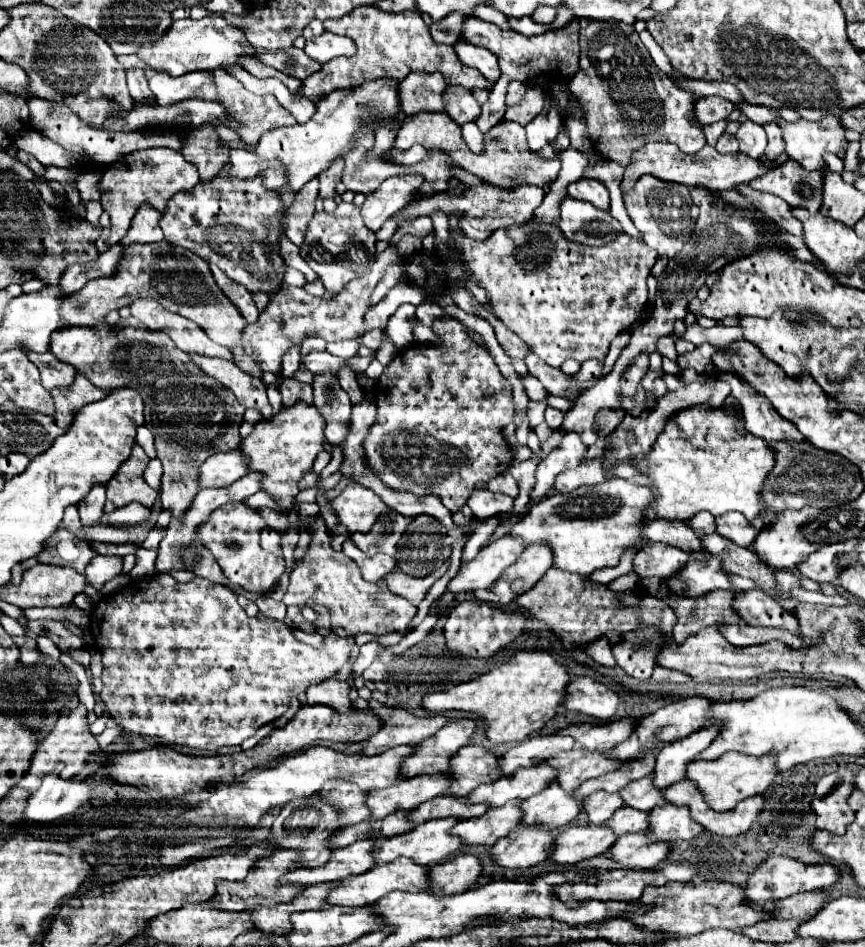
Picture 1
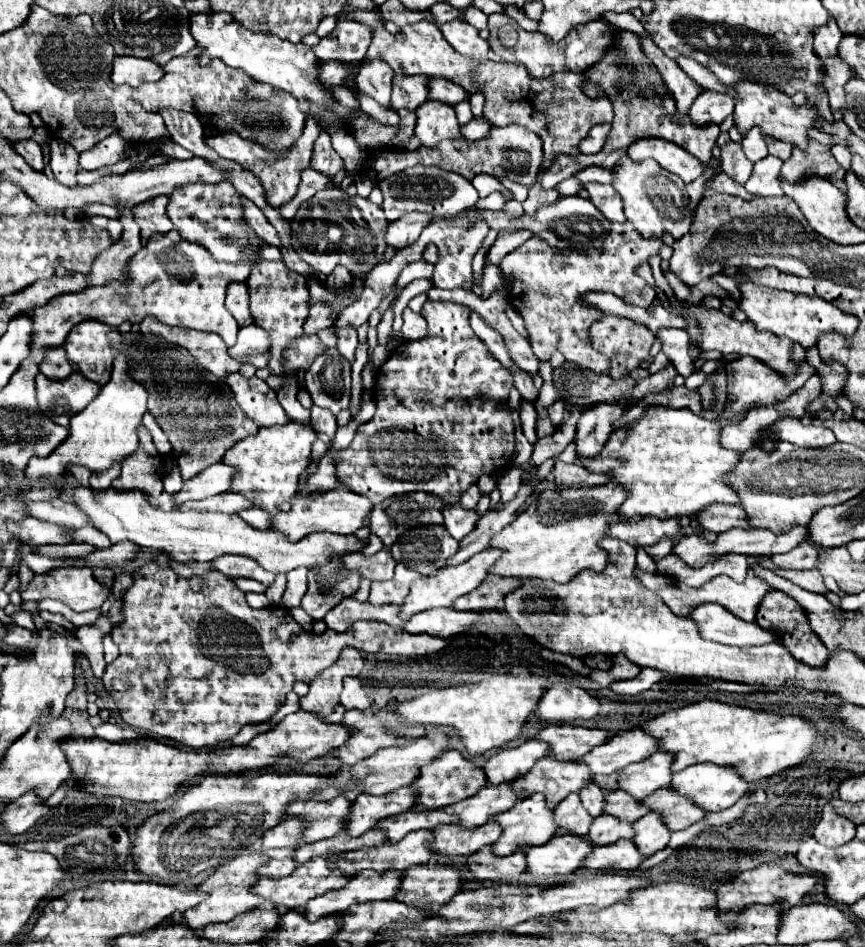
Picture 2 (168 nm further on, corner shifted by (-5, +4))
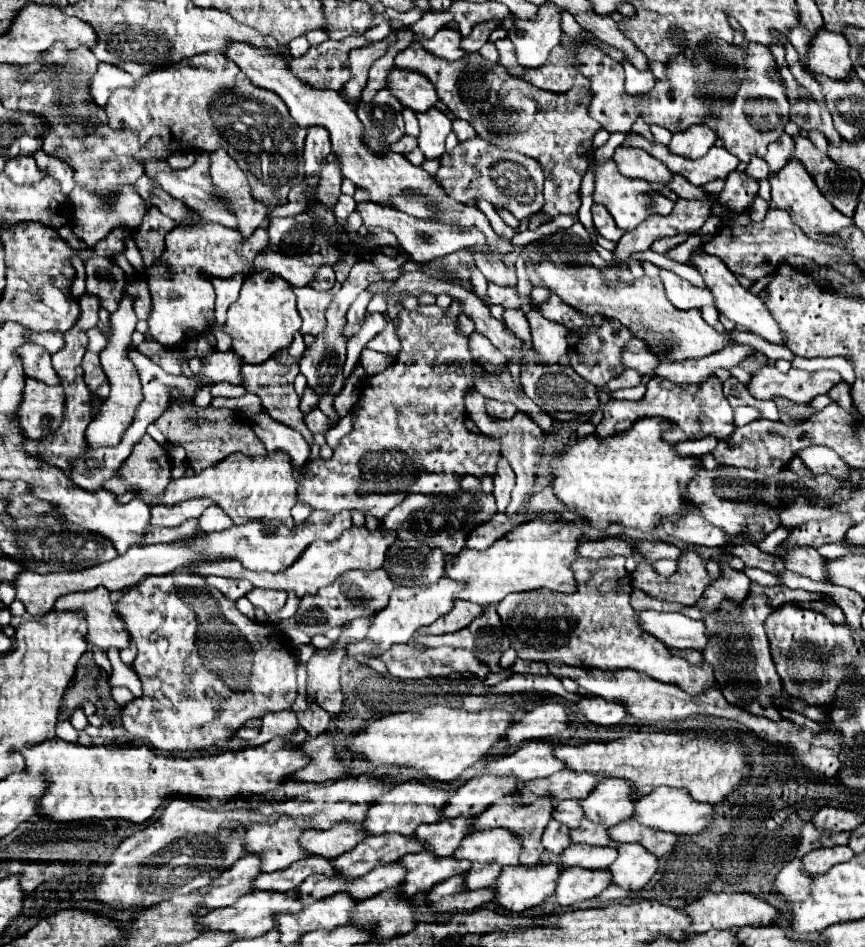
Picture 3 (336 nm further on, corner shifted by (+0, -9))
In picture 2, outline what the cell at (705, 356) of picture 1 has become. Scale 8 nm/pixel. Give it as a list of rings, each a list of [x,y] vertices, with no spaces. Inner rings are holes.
[[[661,329],[657,339],[663,341],[663,351],[669,355],[679,375],[689,377],[695,371],[695,363],[689,353],[691,339],[683,335],[681,329]]]

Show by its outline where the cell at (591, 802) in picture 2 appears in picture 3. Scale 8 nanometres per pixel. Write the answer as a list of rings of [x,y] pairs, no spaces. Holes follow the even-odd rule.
[[[562,800],[562,802],[554,804],[552,818],[558,820],[558,822],[562,822],[562,824],[566,824],[568,828],[574,828],[584,818],[584,814],[582,814],[582,808],[580,808],[578,802],[574,802],[574,800]]]

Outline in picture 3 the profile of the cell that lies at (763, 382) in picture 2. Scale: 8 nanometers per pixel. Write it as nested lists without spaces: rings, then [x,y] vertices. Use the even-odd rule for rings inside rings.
[[[762,368],[752,376],[748,390],[758,400],[772,400],[774,396],[784,396],[796,404],[808,404],[820,394],[828,394],[836,384],[842,382],[842,376],[834,370],[802,372],[790,370],[782,374],[776,368]]]

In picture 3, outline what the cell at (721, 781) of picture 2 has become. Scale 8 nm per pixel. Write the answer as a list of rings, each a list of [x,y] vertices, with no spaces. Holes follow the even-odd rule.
[[[660,786],[652,794],[642,796],[636,802],[636,808],[634,808],[634,818],[642,826],[662,830],[662,832],[672,832],[672,834],[678,834],[678,836],[680,834],[696,834],[696,832],[704,830],[710,824],[712,814],[714,814],[712,804],[694,802],[684,790],[674,790],[674,788],[668,788],[668,786]]]

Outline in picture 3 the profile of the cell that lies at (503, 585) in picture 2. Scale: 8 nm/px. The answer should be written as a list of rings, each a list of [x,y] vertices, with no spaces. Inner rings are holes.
[[[458,600],[454,604],[454,608],[446,616],[438,618],[438,622],[434,622],[430,626],[424,626],[422,630],[418,630],[418,634],[448,634],[448,632],[458,632],[464,626],[468,626],[474,618],[478,618],[480,612],[482,612],[482,608],[478,604]]]

